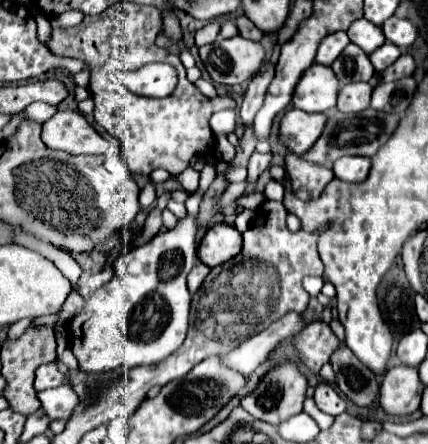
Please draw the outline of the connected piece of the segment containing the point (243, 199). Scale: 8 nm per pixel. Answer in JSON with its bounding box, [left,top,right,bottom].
[236,192,264,210]

